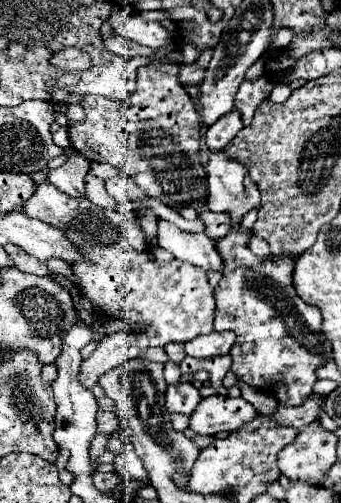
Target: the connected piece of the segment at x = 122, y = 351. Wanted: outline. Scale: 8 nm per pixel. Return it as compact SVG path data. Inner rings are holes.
M131 327L123 333L113 333L103 337L97 351L91 357L83 359L79 369L79 383L85 389L95 387L105 371L119 367L127 359L135 359L139 355L139 347L135 345L135 337L133 337L135 331L139 331L139 327Z

